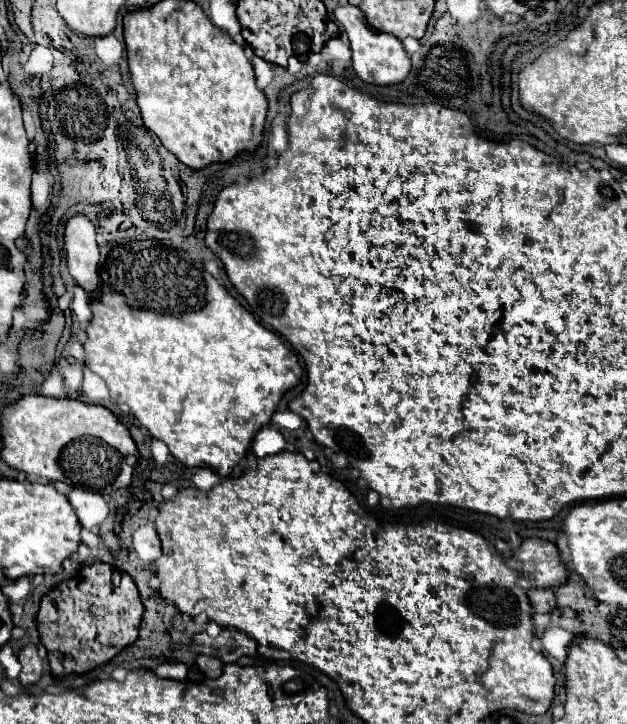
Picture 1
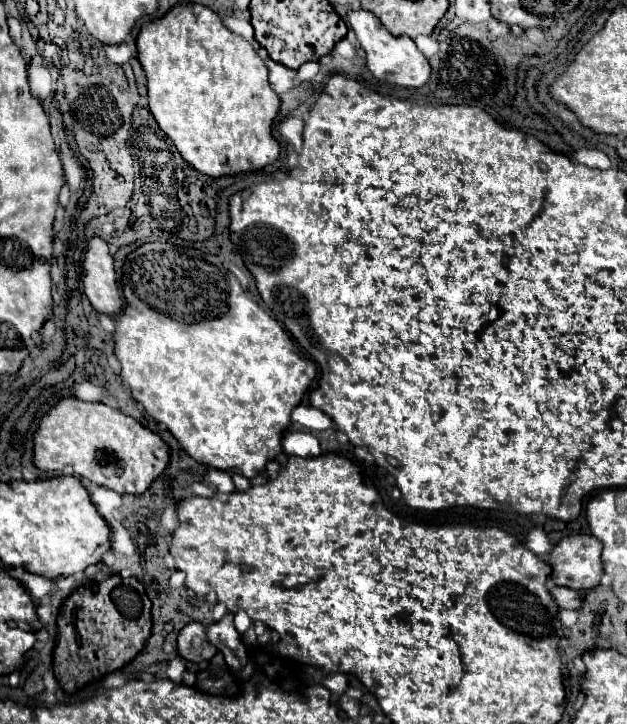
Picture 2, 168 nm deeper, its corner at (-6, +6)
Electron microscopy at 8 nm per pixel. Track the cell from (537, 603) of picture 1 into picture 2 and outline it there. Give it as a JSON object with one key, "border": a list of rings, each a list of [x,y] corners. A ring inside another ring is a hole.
{"border":[[[554,586],[550,588],[550,594],[554,596],[554,602],[560,608],[568,608],[568,610],[578,610],[582,604],[582,594],[578,590],[570,590],[570,588],[560,588]]]}

